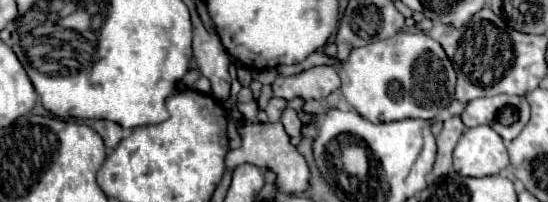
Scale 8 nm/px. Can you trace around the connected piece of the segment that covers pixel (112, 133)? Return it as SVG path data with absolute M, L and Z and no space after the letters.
M96 120L92 124L92 128L102 136L108 150L114 150L118 146L118 142L124 138L124 130L118 124L112 124L110 120Z

